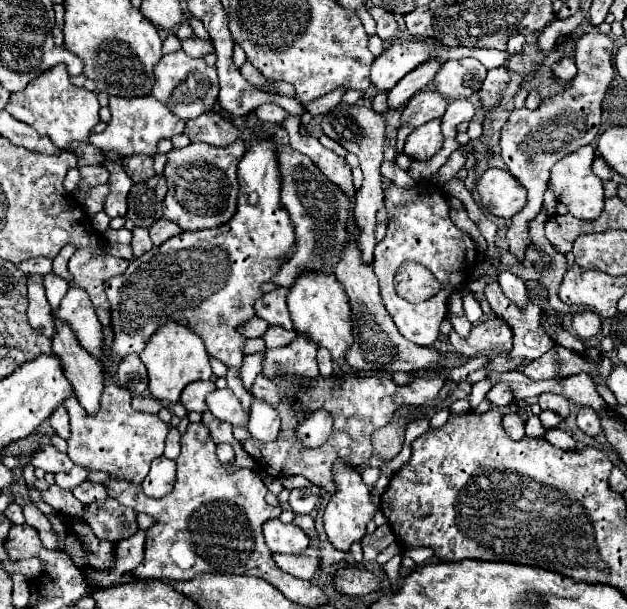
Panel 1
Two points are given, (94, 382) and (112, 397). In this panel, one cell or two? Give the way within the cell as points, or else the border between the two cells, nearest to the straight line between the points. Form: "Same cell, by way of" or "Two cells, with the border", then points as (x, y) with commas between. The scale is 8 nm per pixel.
Two cells, with the border (74, 395), (76, 395), (79, 404), (89, 414), (97, 414), (100, 410), (107, 376)

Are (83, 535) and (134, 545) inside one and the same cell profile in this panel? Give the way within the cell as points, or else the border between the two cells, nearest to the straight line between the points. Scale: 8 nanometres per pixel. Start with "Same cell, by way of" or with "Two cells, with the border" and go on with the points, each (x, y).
Two cells, with the border (85, 570), (86, 567), (92, 568), (96, 571), (104, 570), (105, 568), (110, 568), (110, 565), (113, 561), (115, 543)

